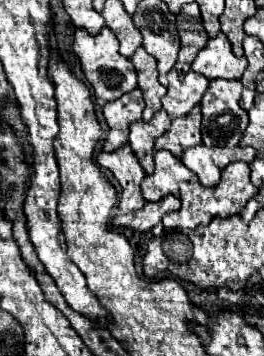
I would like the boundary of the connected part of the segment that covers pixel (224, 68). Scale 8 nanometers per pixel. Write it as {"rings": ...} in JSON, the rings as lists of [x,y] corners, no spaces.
{"rings":[[[220,32],[216,38],[208,40],[208,44],[198,52],[192,62],[192,70],[206,76],[208,80],[216,78],[230,78],[240,80],[246,70],[246,58],[236,58],[232,54],[232,46],[228,38]]]}

